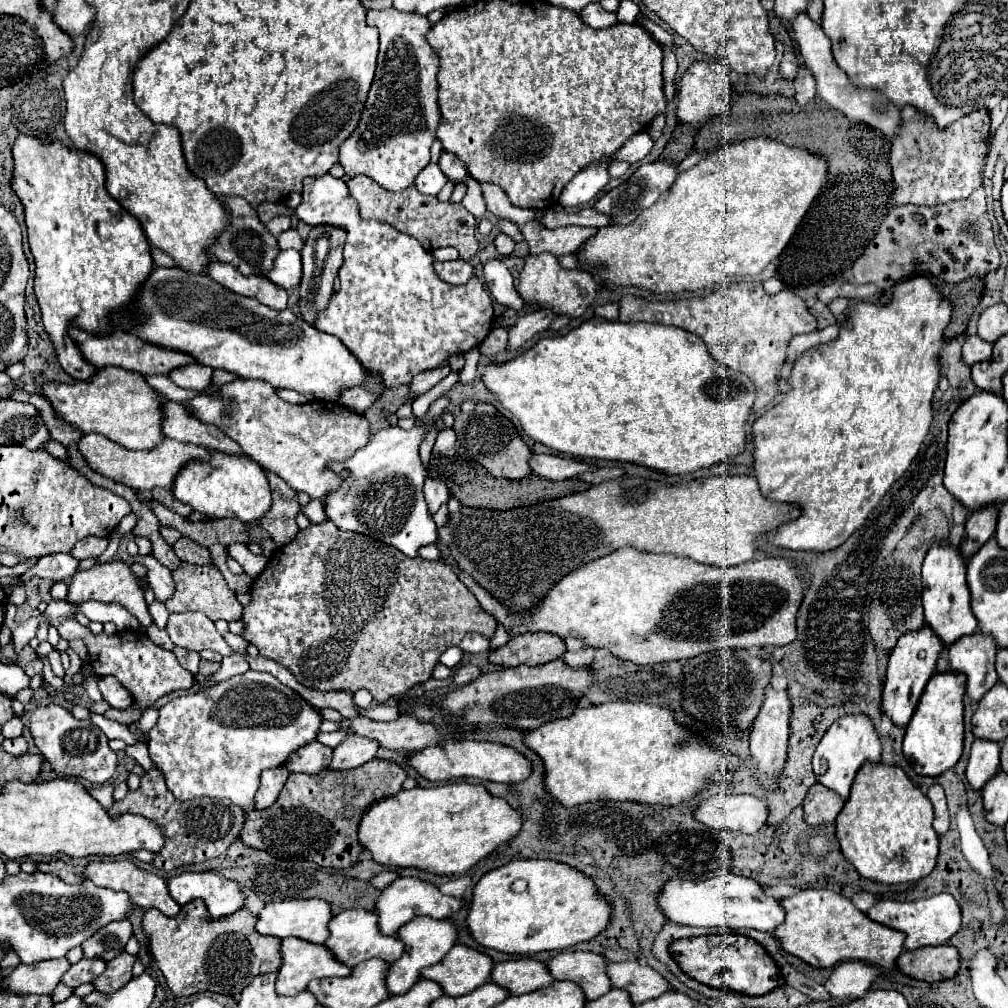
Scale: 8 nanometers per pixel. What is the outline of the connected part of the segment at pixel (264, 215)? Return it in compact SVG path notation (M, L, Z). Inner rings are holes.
M280 202L280 204L260 204L256 208L256 212L258 212L258 216L260 216L262 222L268 222L268 220L272 220L276 216L288 216L288 214L292 216L294 214L284 202Z

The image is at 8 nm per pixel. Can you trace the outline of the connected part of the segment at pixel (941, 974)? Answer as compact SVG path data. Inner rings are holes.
M950 944L944 946L932 946L932 948L920 948L920 950L904 950L896 966L900 972L904 972L910 978L926 980L926 982L938 982L954 978L960 970L960 956L958 950Z

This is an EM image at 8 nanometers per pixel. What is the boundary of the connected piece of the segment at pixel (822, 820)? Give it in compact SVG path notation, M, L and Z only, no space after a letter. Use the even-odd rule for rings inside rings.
M814 784L804 802L802 802L802 808L804 808L804 820L812 826L816 824L826 824L826 822L834 822L836 816L840 814L842 806L844 806L844 798L838 796L836 792L832 792L830 788L826 788L824 784Z

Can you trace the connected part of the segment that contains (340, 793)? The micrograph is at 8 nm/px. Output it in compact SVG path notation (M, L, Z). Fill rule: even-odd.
M376 758L358 768L340 772L322 770L318 774L290 774L278 800L270 808L252 810L246 814L240 840L242 844L256 850L264 850L276 858L302 858L324 868L350 868L358 862L358 854L362 852L362 846L358 844L358 824L362 814L370 804L394 796L402 788L404 780L406 772L400 766Z

